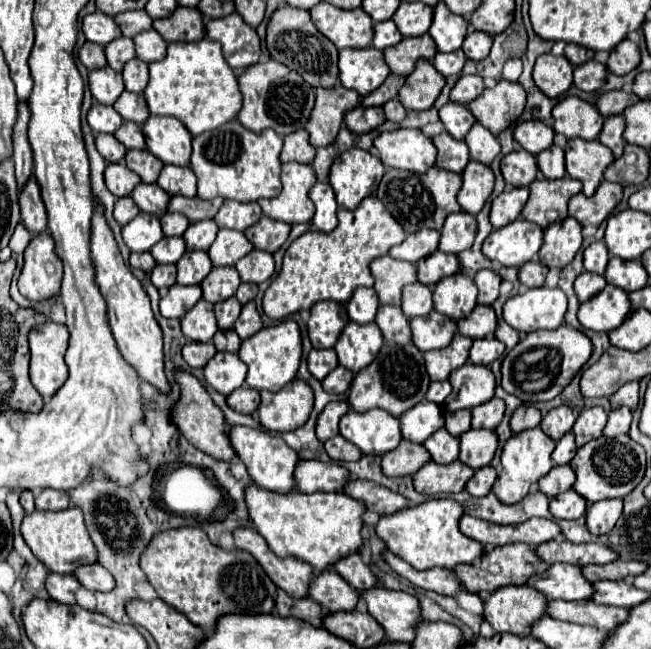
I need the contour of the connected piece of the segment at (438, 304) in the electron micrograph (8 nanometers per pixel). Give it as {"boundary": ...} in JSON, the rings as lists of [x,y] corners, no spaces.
{"boundary":[[[464,271],[448,279],[442,279],[432,289],[434,309],[456,321],[470,315],[470,311],[476,307],[476,295],[478,295],[478,287],[474,279],[468,277]]]}

